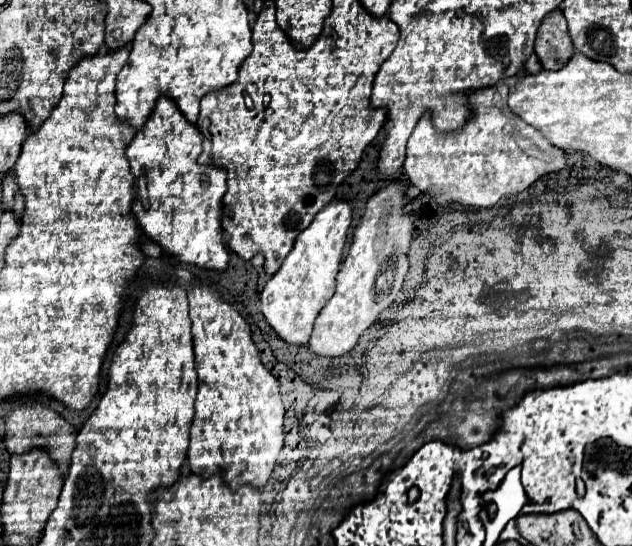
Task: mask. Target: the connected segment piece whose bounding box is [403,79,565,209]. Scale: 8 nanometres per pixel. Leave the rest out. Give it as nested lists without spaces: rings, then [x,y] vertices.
[[[507,79],[497,81],[491,87],[475,89],[467,95],[471,117],[465,125],[451,133],[441,133],[435,129],[431,121],[431,113],[425,111],[423,117],[417,121],[409,141],[407,141],[407,159],[405,159],[405,173],[411,185],[419,187],[423,193],[431,195],[437,205],[449,207],[451,203],[459,203],[463,207],[493,207],[505,195],[515,195],[535,183],[541,175],[559,171],[565,167],[565,153],[553,147],[537,129],[515,117],[507,107],[509,83]]]

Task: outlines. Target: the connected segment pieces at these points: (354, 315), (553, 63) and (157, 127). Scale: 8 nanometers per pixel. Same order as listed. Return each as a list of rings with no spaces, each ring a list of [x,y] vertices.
[[[401,181],[387,183],[383,189],[379,189],[375,195],[371,195],[367,199],[367,205],[365,205],[365,211],[363,211],[359,225],[355,229],[349,253],[347,253],[347,257],[341,263],[341,269],[337,273],[335,293],[327,301],[327,305],[321,309],[321,313],[315,321],[315,327],[313,327],[313,333],[311,333],[311,339],[309,339],[313,353],[325,355],[325,357],[339,357],[339,355],[349,353],[355,347],[361,333],[369,325],[373,325],[377,321],[377,315],[395,301],[395,295],[401,289],[405,275],[409,273],[409,255],[407,253],[409,253],[409,243],[413,239],[411,231],[415,229],[415,221],[417,221],[417,213],[405,211],[407,203],[409,203],[407,185],[401,183]]]
[[[561,9],[549,13],[549,17],[541,23],[535,39],[535,53],[543,69],[561,69],[573,55],[573,43]]]
[[[159,97],[141,131],[125,147],[135,177],[147,177],[149,209],[135,213],[143,231],[179,261],[205,269],[225,269],[229,255],[223,245],[223,195],[227,191],[225,169],[217,165],[199,165],[201,135],[171,97]]]

